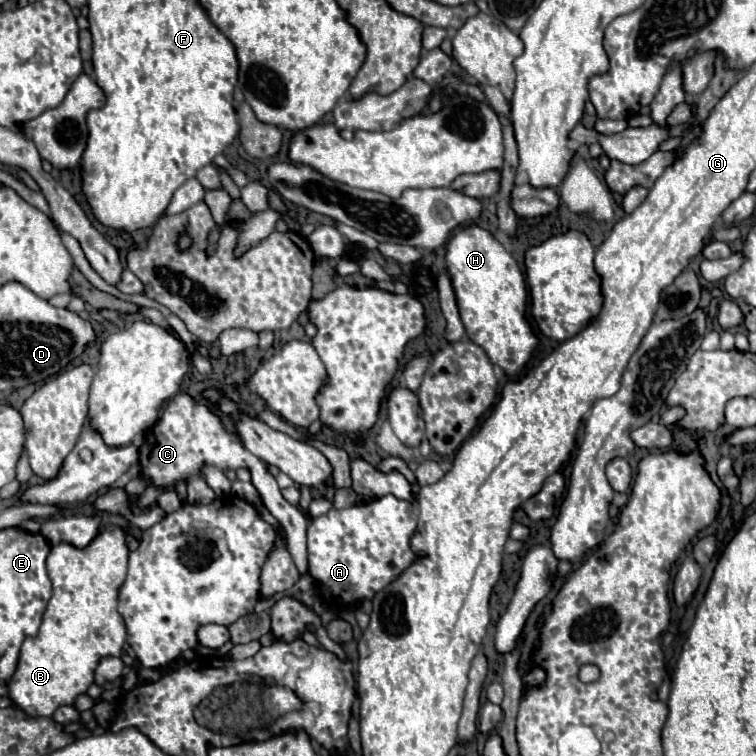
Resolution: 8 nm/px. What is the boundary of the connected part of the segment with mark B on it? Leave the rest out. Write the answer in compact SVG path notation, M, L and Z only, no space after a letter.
M103 524L101 532L85 548L77 548L67 542L51 546L47 556L47 574L53 584L53 596L43 614L39 634L25 638L17 670L9 682L9 696L19 710L25 710L29 716L51 716L59 706L73 704L79 694L87 692L87 688L93 684L93 670L101 658L121 656L127 634L123 616L117 612L117 596L127 576L127 556L129 548L125 542L125 532L111 524Z

